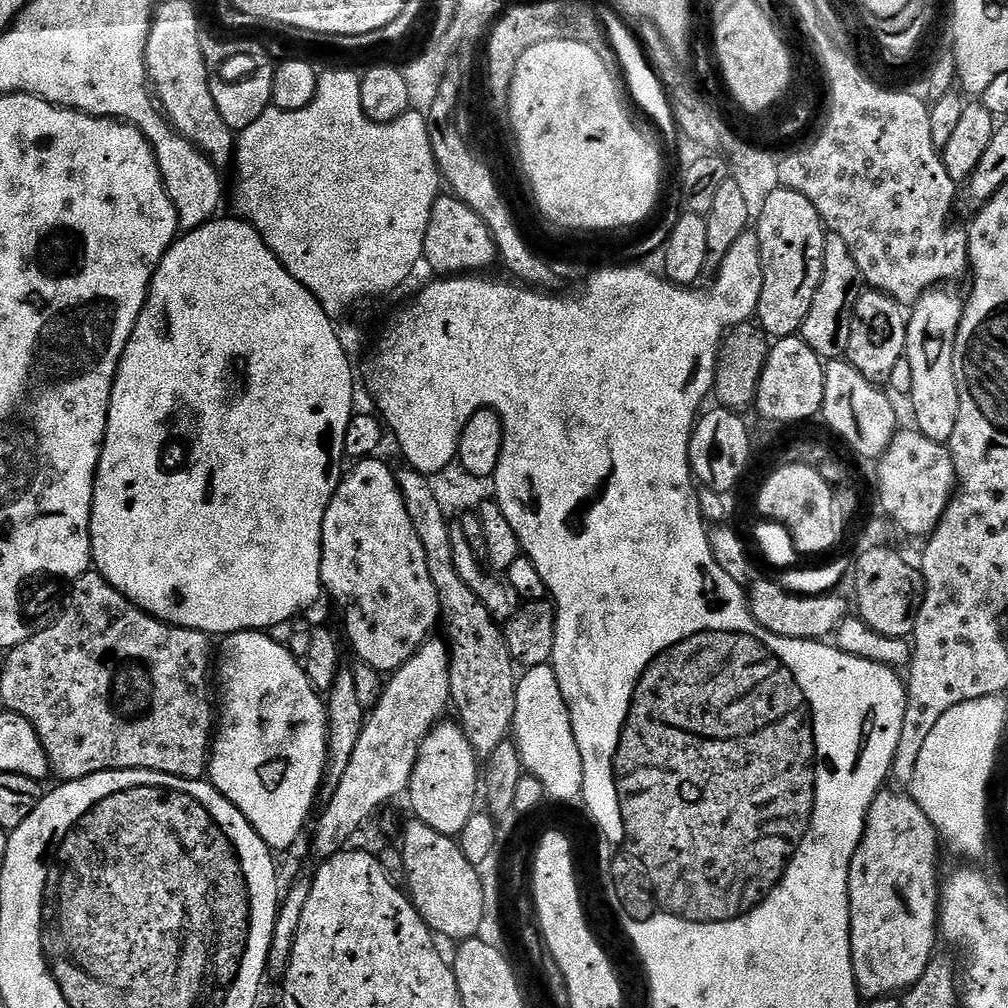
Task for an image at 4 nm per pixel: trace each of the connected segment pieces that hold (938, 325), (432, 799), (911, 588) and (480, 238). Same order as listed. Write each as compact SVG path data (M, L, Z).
M937 286L931 288L928 292L922 294L922 298L918 298L915 304L911 305L910 315L907 317L908 321L908 333L906 334L906 346L904 347L904 355L910 364L911 377L913 379L913 388L910 393L910 401L912 400L912 416L916 419L914 424L915 431L921 432L926 438L930 438L934 442L938 442L942 445L947 445L951 441L954 434L954 426L958 426L958 382L954 382L954 342L956 341L956 335L958 334L958 326L962 320L962 314L964 313L964 300L956 292L951 292L951 287Z
M441 722L437 724L422 742L418 760L408 783L406 796L407 799L412 799L412 808L416 811L413 812L415 819L421 820L423 824L438 830L444 836L459 837L462 826L466 826L466 822L478 808L476 796L478 800L478 789L482 784L482 768L479 763L477 765L476 763L478 763L476 752L470 746L468 736L459 723Z
M881 546L857 555L854 608L860 619L878 634L903 640L912 635L920 607L926 598L926 589L920 570L906 562L905 553L888 547Z
M455 195L438 196L431 208L430 223L423 239L423 263L428 264L435 275L446 278L485 271L484 268L495 263L497 256L496 244L481 216Z

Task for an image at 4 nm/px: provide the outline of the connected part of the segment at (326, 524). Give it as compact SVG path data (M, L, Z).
M380 458L353 463L336 488L322 522L320 583L344 611L344 628L353 650L383 674L395 672L419 652L425 640L433 635L432 627L441 619L438 590L426 566L426 550L422 550L422 542L414 534L414 522L406 514L400 487L396 485L396 472L388 469Z

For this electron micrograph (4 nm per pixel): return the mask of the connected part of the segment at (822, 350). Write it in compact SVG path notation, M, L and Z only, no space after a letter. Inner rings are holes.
M828 232L824 237L824 277L814 294L814 306L806 314L806 322L799 335L820 355L821 360L839 360L847 357L850 346L850 322L856 300L862 291L858 262L850 254L850 246L838 234Z

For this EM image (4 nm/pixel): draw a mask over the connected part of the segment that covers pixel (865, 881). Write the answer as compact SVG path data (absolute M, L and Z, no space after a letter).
M881 790L870 806L858 850L854 850L854 858L850 862L848 879L852 965L856 975L856 989L868 1002L895 997L916 985L918 978L926 974L926 966L937 951L940 923L942 837L907 791L888 791Z

